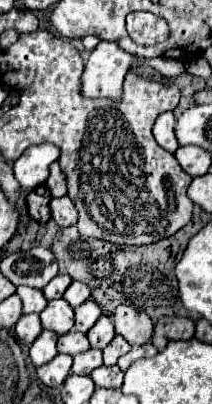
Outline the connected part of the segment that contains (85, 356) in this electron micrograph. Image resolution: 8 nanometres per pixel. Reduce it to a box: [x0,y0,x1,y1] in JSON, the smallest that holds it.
[73,350,103,376]

